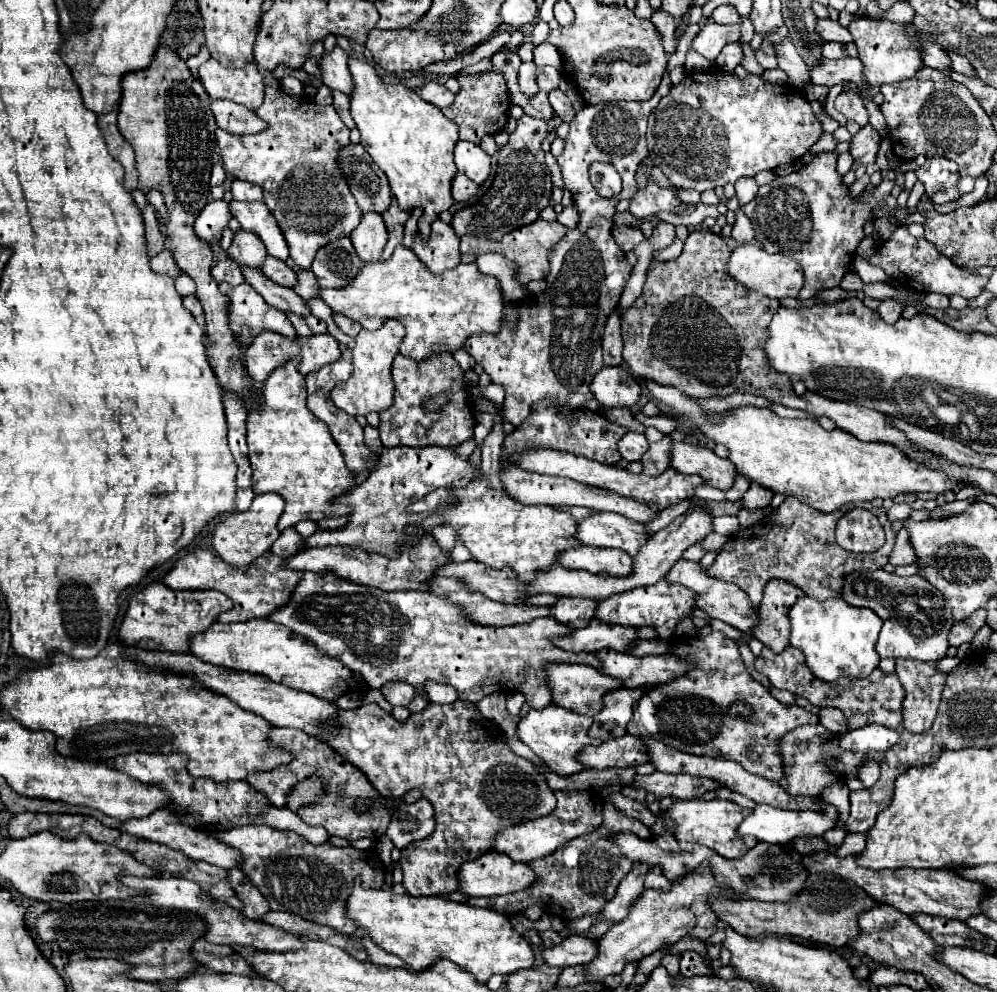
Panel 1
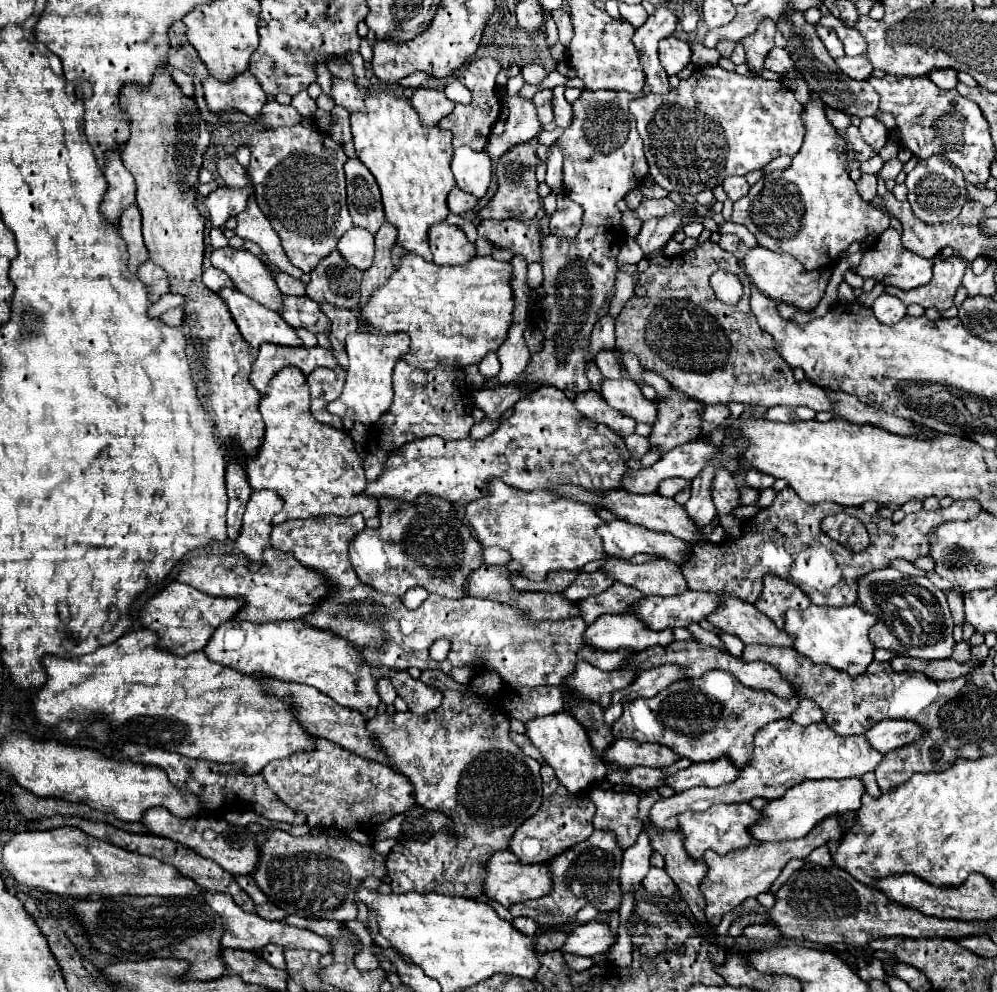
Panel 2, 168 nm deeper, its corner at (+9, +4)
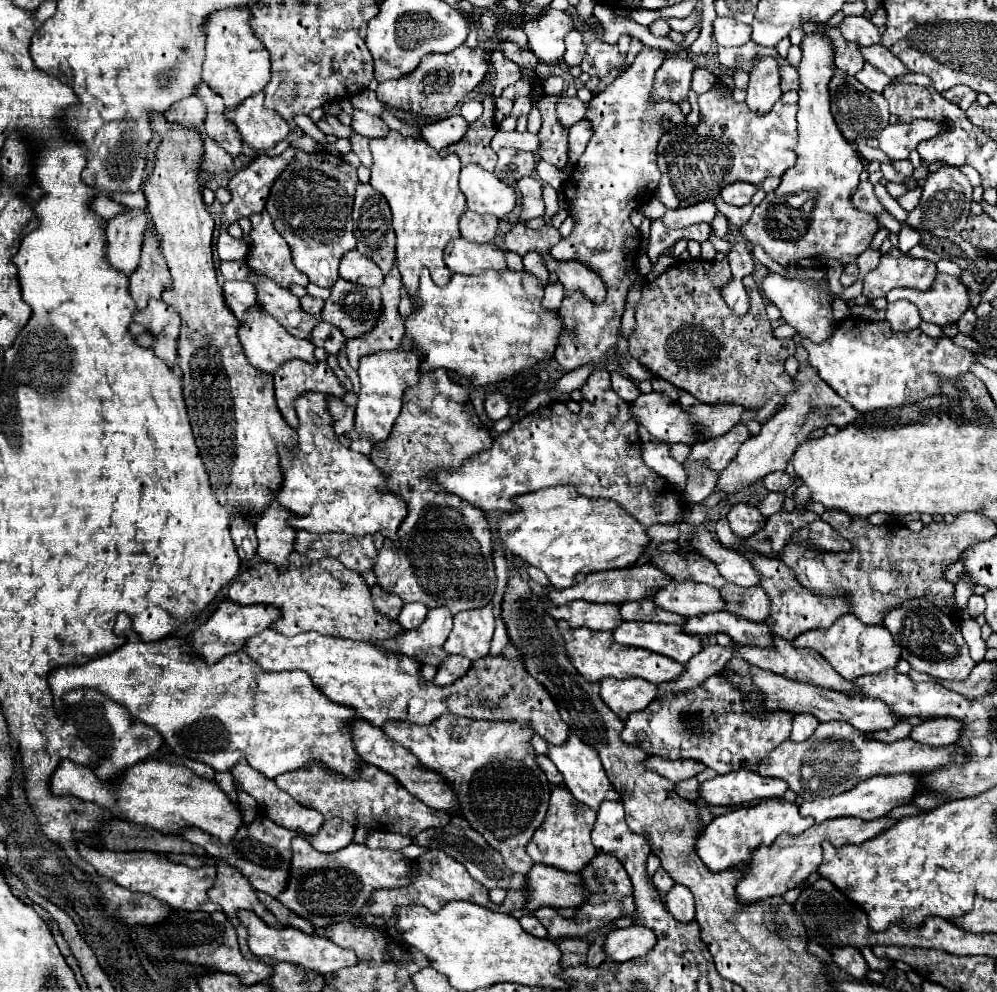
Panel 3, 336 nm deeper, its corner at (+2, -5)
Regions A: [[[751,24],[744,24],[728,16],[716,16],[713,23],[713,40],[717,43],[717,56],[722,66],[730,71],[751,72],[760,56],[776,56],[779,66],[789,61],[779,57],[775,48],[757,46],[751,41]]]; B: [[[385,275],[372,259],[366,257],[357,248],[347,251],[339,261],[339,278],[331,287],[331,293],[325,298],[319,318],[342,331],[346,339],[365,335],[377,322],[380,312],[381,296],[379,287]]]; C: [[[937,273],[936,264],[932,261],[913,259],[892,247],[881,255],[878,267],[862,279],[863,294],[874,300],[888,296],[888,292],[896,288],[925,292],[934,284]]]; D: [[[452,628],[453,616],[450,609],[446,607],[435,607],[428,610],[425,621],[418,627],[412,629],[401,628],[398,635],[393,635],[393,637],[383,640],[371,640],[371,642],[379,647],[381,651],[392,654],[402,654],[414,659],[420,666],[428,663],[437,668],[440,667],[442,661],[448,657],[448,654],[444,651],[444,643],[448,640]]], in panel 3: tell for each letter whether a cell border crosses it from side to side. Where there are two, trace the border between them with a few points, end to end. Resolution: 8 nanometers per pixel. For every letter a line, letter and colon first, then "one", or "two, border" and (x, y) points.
A: two, border (750, 41), (748, 40), (744, 44), (733, 46), (718, 46)
B: two, border (339, 277), (342, 276), (353, 282), (378, 288)
C: one
D: one

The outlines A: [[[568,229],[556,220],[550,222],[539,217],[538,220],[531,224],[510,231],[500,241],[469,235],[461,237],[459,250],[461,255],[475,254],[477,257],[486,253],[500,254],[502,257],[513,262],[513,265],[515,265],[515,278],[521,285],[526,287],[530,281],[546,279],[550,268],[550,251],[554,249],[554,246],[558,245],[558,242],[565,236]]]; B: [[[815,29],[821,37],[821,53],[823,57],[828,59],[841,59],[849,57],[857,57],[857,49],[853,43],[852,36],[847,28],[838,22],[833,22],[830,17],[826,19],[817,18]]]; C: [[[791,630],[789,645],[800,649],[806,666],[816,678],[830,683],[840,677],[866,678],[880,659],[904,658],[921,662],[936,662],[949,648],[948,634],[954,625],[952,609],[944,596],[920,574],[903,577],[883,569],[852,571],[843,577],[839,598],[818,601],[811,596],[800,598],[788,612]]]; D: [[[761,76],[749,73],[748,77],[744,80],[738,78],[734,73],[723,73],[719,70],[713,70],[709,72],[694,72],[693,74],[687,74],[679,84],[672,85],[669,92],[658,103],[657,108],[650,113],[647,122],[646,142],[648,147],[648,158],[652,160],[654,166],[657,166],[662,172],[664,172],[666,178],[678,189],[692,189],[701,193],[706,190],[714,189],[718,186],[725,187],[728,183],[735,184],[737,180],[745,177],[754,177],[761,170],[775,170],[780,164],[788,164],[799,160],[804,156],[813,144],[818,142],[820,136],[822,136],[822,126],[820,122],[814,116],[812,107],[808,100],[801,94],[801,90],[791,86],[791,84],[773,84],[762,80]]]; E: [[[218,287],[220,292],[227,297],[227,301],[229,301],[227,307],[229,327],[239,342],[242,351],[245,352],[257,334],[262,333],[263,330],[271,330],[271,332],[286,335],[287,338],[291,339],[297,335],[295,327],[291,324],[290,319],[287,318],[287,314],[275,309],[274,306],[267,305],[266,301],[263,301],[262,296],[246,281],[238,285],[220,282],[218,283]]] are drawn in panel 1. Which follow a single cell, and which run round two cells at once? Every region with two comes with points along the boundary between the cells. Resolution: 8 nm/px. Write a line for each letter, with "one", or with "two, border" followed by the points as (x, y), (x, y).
A: one
B: two, border (821, 42), (823, 40), (852, 42)
C: two, border (839, 598), (849, 605), (869, 607), (882, 621), (874, 644), (874, 649), (881, 658)
D: one
E: one

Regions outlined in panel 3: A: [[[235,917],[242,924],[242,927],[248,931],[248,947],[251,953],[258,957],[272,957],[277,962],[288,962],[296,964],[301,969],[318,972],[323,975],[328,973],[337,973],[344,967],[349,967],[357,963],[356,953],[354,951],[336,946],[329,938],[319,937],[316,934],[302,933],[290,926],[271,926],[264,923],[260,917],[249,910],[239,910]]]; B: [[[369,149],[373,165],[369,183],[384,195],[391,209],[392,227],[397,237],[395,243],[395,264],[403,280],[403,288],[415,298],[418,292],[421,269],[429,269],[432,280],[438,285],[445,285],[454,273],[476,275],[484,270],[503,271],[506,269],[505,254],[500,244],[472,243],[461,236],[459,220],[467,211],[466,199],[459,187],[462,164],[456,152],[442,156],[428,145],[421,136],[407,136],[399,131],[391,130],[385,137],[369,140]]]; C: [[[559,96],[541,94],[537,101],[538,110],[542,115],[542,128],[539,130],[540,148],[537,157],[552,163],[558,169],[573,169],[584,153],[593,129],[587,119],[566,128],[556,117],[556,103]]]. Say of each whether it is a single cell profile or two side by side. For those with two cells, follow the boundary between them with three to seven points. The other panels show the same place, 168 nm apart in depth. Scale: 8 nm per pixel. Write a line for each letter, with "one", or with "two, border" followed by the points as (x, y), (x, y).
A: one
B: two, border (460, 236), (452, 238), (442, 251), (443, 262), (453, 273)
C: two, border (569, 128), (566, 137), (567, 160), (564, 164), (565, 168)

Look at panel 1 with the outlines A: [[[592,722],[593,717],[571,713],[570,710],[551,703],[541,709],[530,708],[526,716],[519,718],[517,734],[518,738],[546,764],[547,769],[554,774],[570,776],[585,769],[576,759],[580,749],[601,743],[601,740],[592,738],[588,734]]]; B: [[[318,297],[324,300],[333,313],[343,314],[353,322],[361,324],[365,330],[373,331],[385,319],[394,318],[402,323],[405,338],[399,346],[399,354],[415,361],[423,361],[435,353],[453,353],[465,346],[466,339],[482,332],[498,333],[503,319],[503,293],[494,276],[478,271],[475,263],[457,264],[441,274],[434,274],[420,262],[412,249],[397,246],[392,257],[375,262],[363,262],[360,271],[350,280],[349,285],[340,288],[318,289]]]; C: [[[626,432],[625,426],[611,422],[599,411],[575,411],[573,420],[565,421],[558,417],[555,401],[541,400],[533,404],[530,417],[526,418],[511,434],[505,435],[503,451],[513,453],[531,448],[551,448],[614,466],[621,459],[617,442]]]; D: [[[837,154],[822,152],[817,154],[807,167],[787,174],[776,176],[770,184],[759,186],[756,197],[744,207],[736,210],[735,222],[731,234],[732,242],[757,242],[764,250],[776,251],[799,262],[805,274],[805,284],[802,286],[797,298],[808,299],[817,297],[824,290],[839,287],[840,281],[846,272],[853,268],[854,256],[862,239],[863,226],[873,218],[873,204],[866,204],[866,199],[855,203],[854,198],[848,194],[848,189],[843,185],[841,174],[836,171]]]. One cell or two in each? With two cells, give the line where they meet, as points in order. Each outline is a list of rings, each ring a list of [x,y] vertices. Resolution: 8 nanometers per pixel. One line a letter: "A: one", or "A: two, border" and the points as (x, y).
A: one
B: one
C: one
D: two, border (743, 207), (743, 212), (751, 223), (754, 240)

